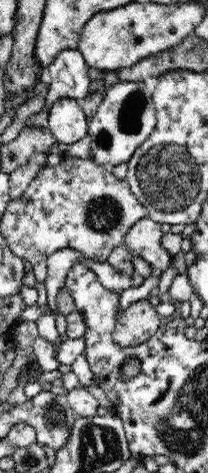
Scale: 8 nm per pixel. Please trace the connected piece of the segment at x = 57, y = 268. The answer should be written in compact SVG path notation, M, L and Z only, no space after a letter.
M63 248L46 259L45 271L48 273L45 283L48 302L44 311L57 310L56 297L59 290L66 285L66 279L73 265L76 265L83 255L73 248Z

